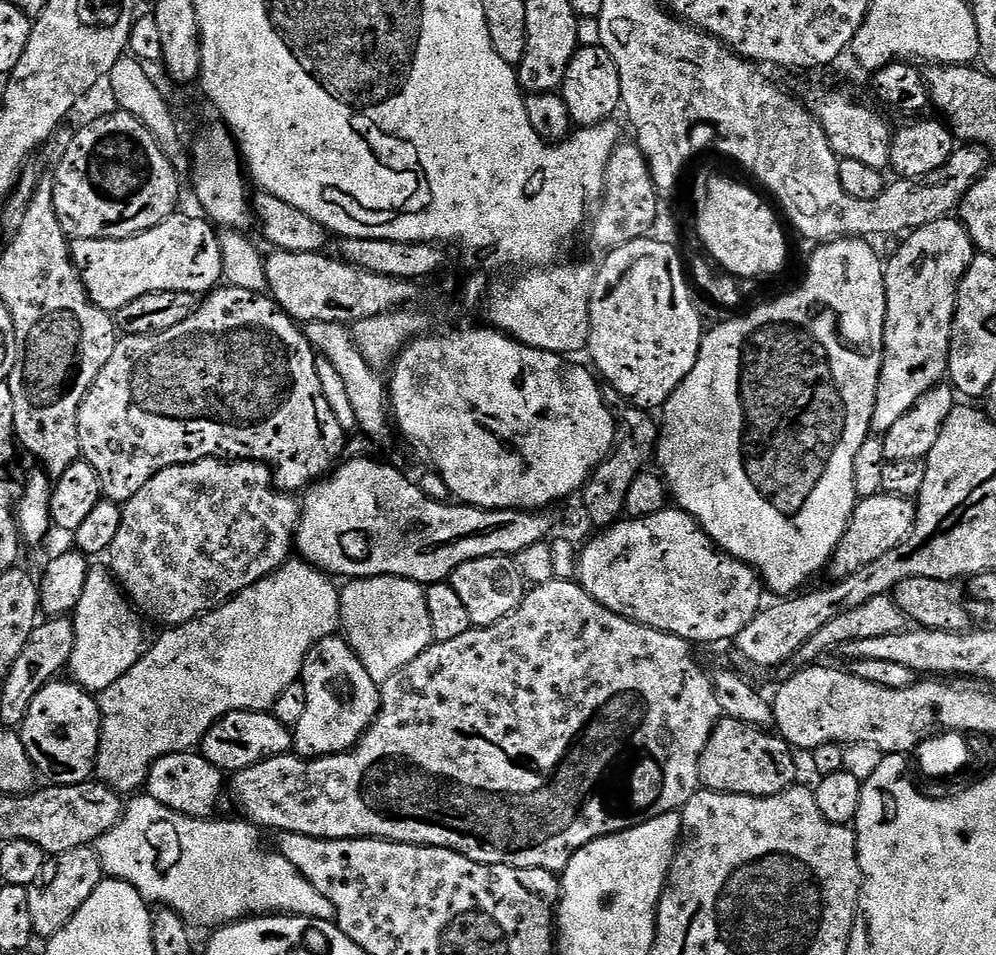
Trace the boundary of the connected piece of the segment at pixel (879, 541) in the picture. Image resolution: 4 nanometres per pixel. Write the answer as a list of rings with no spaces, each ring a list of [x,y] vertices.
[[[877,494],[863,497],[857,503],[848,529],[842,534],[842,542],[838,542],[836,552],[830,561],[831,579],[839,582],[850,574],[862,570],[862,566],[870,566],[870,562],[878,562],[882,554],[890,554],[912,532],[916,521],[916,504],[901,496]]]

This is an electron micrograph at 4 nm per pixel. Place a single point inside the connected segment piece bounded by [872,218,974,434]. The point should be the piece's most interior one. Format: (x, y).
(922, 279)

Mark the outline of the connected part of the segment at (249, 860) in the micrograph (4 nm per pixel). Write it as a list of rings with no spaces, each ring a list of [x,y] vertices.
[[[147,794],[133,795],[125,803],[124,813],[121,814],[120,821],[106,834],[102,834],[102,838],[96,841],[94,845],[98,858],[102,862],[102,870],[105,877],[113,880],[121,880],[122,882],[130,882],[130,886],[134,886],[134,890],[138,890],[138,894],[142,894],[142,898],[148,901],[149,905],[163,906],[169,908],[170,911],[178,913],[189,929],[192,930],[196,930],[196,928],[215,930],[223,928],[226,924],[234,924],[237,920],[243,920],[250,916],[267,916],[269,914],[291,914],[293,916],[314,918],[315,920],[335,921],[336,907],[334,906],[334,902],[330,902],[330,898],[326,898],[326,894],[322,894],[319,890],[314,890],[314,886],[310,886],[310,882],[306,882],[306,878],[302,878],[302,874],[298,874],[298,870],[294,870],[294,866],[290,866],[290,862],[286,862],[286,858],[281,852],[273,849],[271,852],[270,849],[264,848],[263,842],[260,841],[260,836],[262,836],[261,829],[257,828],[255,824],[249,824],[243,818],[235,818],[236,820],[232,821],[216,819],[183,816],[174,811],[173,808],[168,808],[162,802],[158,802],[152,796]]]

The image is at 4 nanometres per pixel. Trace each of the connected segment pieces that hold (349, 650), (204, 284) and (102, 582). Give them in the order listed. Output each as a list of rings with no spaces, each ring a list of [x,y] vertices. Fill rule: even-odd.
[[[333,634],[325,640],[318,641],[304,660],[302,682],[306,686],[306,710],[294,729],[295,755],[305,758],[333,756],[335,752],[346,752],[350,748],[355,748],[380,709],[380,684],[374,678],[370,678],[366,666],[362,666],[360,656],[347,639]]]
[[[173,214],[158,226],[130,238],[121,240],[77,239],[72,244],[72,260],[75,261],[76,268],[80,272],[82,282],[88,291],[88,297],[103,312],[115,314],[122,306],[134,302],[134,298],[142,298],[142,294],[169,292],[170,290],[207,294],[221,283],[223,260],[217,229],[199,215],[197,215],[198,217],[180,215]]]
[[[89,567],[82,598],[71,617],[76,631],[74,650],[68,660],[67,671],[81,688],[99,694],[122,678],[143,658],[150,647],[150,636],[144,629],[145,621],[120,587],[107,567]]]

